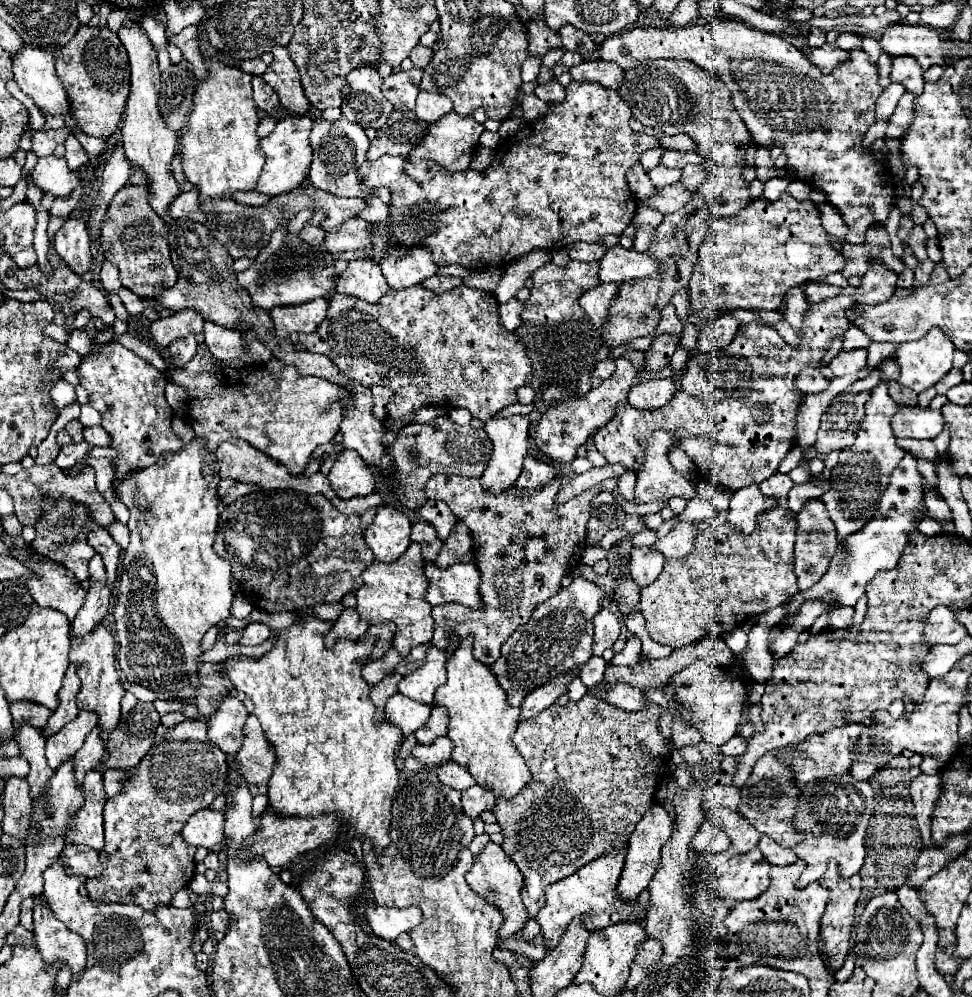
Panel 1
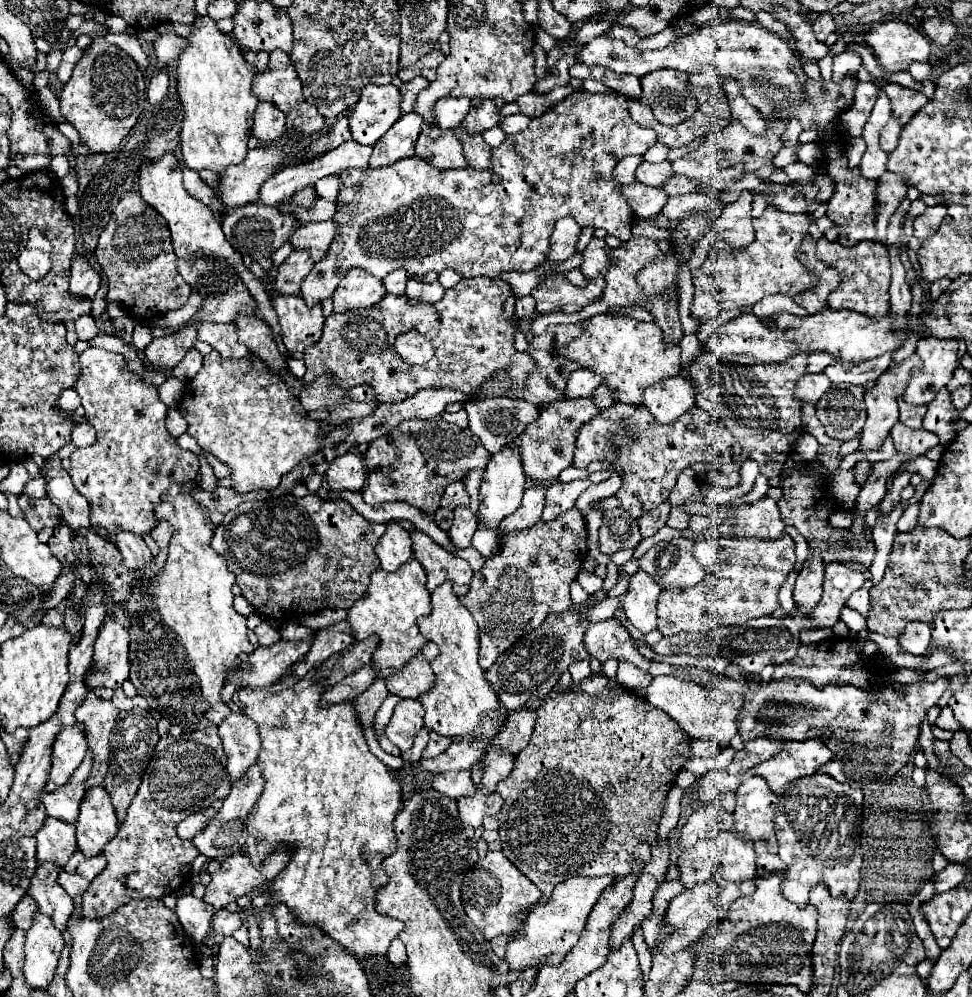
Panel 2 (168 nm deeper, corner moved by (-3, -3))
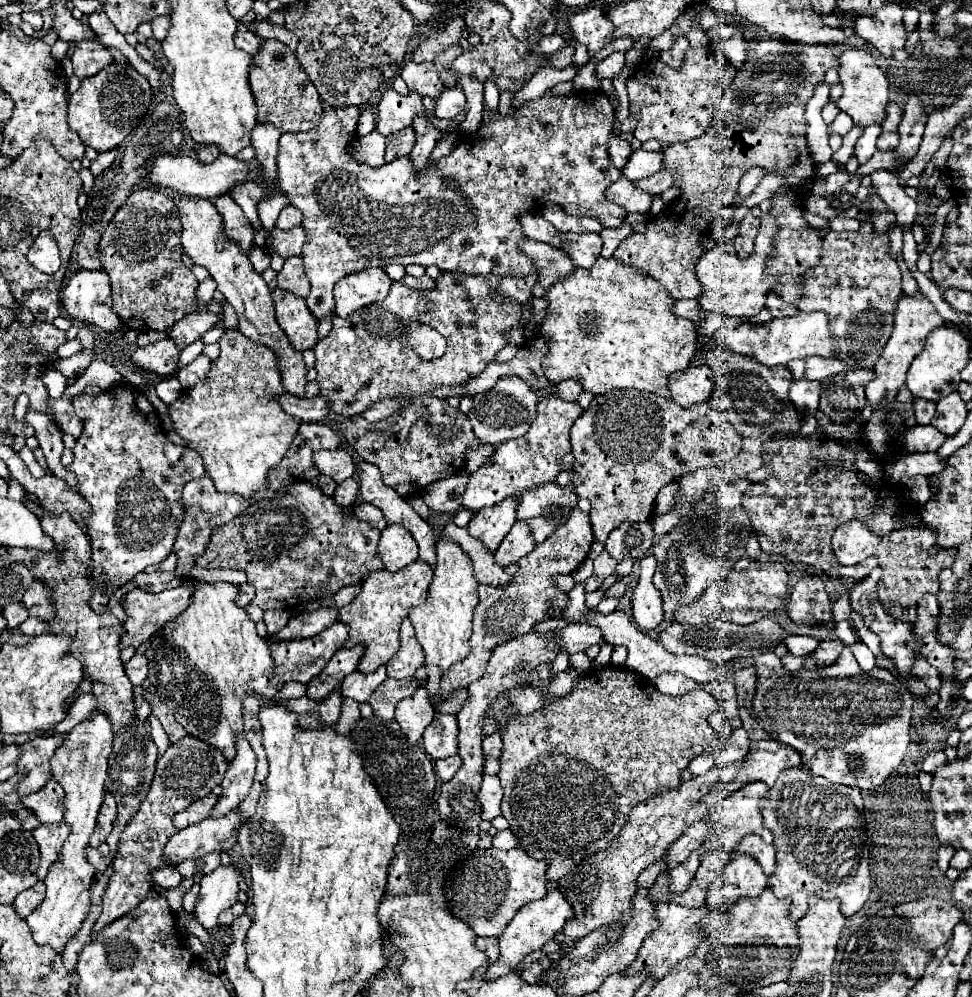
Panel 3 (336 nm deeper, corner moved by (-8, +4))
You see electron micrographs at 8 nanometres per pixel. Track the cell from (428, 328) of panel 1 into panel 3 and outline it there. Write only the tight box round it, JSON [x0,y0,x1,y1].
[314,272,522,416]

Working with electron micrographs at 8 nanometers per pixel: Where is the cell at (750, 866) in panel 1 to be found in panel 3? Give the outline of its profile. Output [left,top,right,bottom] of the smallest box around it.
[628,902,712,978]

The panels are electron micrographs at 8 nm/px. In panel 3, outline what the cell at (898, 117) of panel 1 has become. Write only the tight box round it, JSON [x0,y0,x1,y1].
[878,132,900,150]

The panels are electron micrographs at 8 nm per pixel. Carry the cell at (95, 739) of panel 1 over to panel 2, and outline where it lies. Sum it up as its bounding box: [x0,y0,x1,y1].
[39,755,91,825]

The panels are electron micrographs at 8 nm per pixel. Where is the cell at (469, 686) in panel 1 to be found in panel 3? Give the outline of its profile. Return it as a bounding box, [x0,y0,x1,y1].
[408,538,478,702]

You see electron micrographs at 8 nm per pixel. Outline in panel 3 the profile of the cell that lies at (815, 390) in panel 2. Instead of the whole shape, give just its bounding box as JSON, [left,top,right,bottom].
[790,380,822,414]

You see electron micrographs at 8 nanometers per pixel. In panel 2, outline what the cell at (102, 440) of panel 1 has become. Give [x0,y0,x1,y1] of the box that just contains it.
[71,423,95,447]

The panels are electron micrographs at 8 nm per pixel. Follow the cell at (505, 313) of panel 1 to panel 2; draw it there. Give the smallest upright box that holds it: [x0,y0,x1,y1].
[515,295,535,319]

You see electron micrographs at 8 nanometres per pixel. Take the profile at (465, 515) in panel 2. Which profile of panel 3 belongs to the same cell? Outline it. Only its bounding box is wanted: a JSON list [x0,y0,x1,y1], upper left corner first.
[464,394,584,512]

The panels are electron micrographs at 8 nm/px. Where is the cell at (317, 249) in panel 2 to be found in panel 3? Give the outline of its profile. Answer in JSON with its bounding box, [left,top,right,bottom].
[270,226,306,258]

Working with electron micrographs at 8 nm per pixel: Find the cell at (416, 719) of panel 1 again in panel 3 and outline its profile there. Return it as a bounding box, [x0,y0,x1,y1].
[396,686,434,744]

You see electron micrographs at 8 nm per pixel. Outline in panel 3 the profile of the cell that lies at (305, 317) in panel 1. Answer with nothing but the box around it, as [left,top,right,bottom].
[272,288,318,350]

